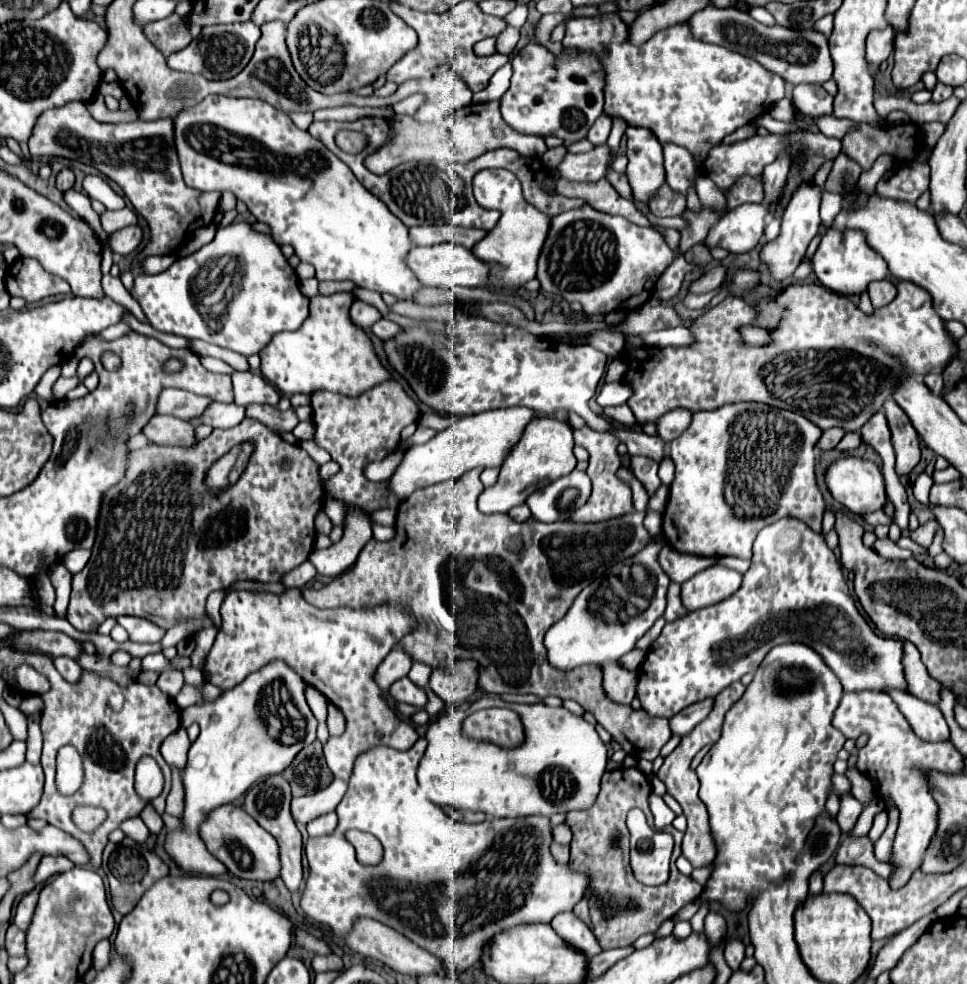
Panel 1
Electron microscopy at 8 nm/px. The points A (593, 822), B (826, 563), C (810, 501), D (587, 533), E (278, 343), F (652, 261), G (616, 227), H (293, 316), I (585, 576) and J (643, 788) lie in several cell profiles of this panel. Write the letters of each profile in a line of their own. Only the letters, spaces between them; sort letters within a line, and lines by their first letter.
A J
B
C
D I
E
F G
H

